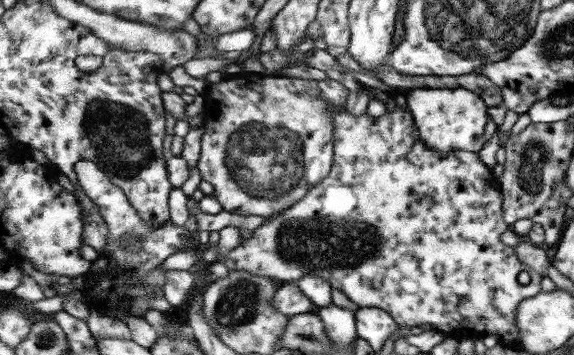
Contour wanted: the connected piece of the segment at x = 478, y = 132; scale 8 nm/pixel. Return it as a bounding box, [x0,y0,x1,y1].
[407,89,488,154]

